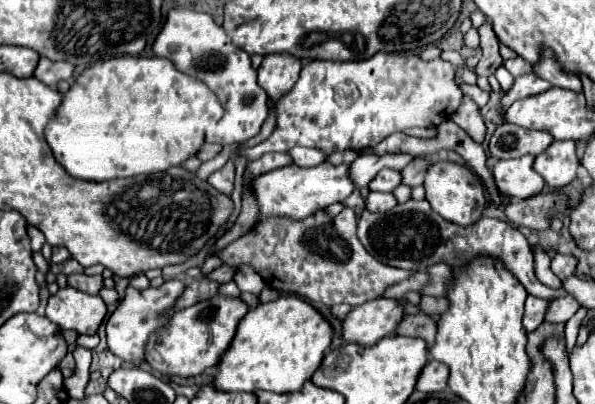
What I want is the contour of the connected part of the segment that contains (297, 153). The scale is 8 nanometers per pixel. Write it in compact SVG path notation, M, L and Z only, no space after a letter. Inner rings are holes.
M291 148L289 156L293 158L293 164L301 166L301 168L309 168L309 166L317 166L325 160L323 152L311 150L311 148Z

